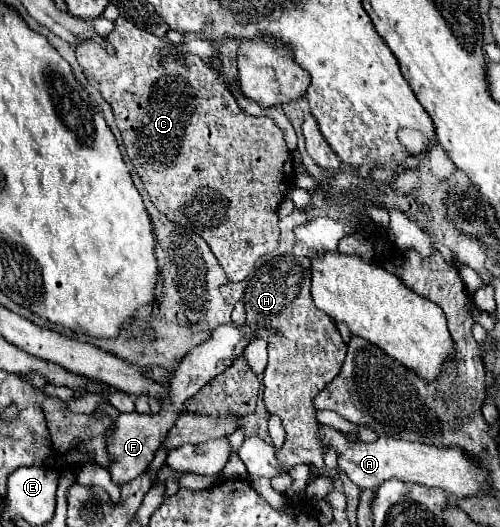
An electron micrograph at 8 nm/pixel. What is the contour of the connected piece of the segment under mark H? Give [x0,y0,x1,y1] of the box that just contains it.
[244,255,346,475]

